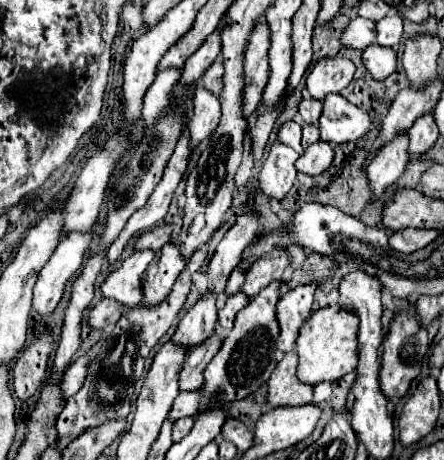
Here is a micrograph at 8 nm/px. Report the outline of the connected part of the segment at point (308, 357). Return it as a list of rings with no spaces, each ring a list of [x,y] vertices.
[[[338,305],[314,311],[300,327],[296,339],[296,353],[298,353],[296,377],[302,383],[318,385],[322,381],[338,381],[346,373],[352,373],[356,369],[356,345],[358,345],[356,327],[358,327],[356,315],[344,311]]]

